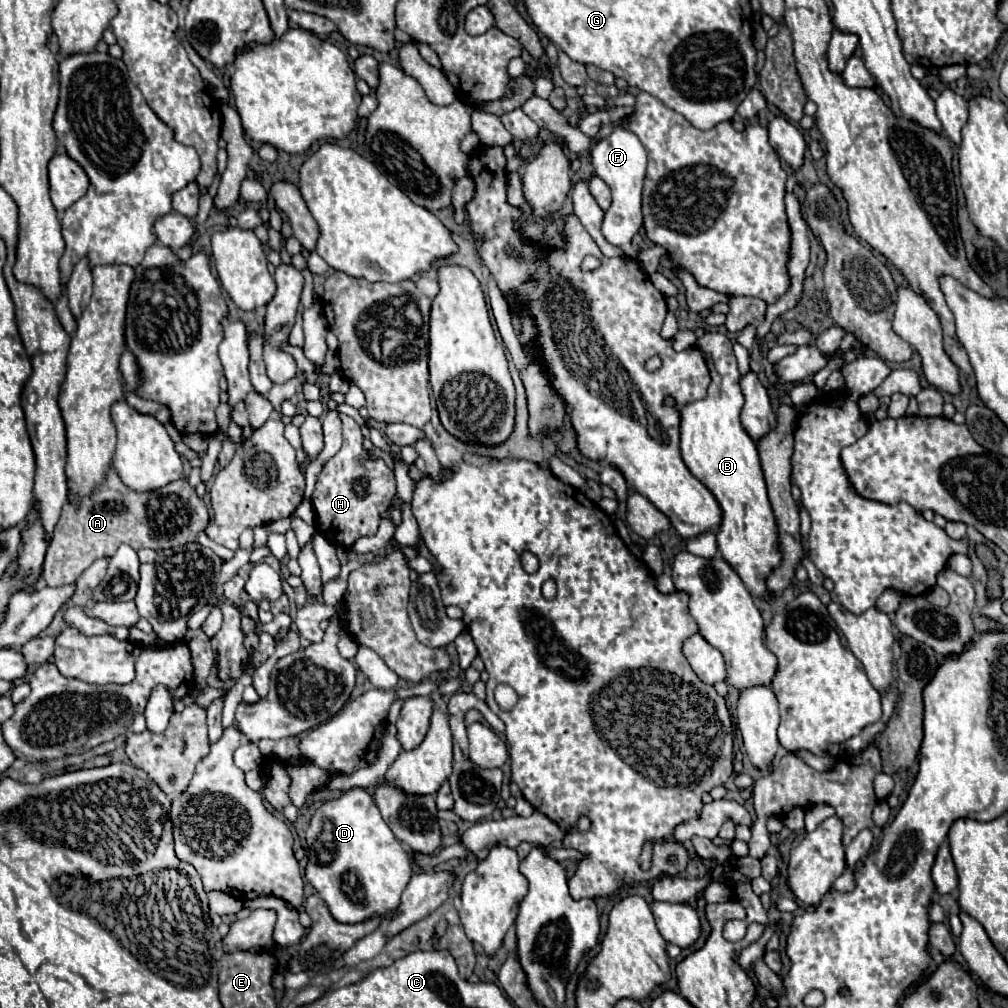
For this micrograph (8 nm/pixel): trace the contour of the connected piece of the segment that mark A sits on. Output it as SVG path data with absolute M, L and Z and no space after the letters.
M110 468L100 484L100 490L82 496L78 506L72 502L64 504L46 552L42 572L44 582L48 586L74 582L96 558L110 558L120 544L130 544L134 550L166 550L194 542L198 532L206 528L208 520L210 516L206 504L196 496L194 488L190 488L184 478L152 492L134 492L124 486L116 470Z

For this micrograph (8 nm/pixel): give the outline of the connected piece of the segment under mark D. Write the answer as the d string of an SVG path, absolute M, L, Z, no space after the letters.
M350 788L338 798L324 800L306 830L306 844L306 878L338 922L356 924L372 914L394 916L400 894L412 876L412 862L380 816L372 794L364 788Z

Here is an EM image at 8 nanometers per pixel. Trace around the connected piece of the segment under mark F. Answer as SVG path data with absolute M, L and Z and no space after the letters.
M614 126L612 132L606 138L600 138L592 146L592 166L596 176L600 176L612 190L612 204L604 212L604 222L602 222L602 234L606 236L608 242L620 246L626 256L636 258L638 252L630 244L632 236L640 230L642 226L642 184L646 176L646 150L642 142L636 138L636 134L628 132L622 126Z

